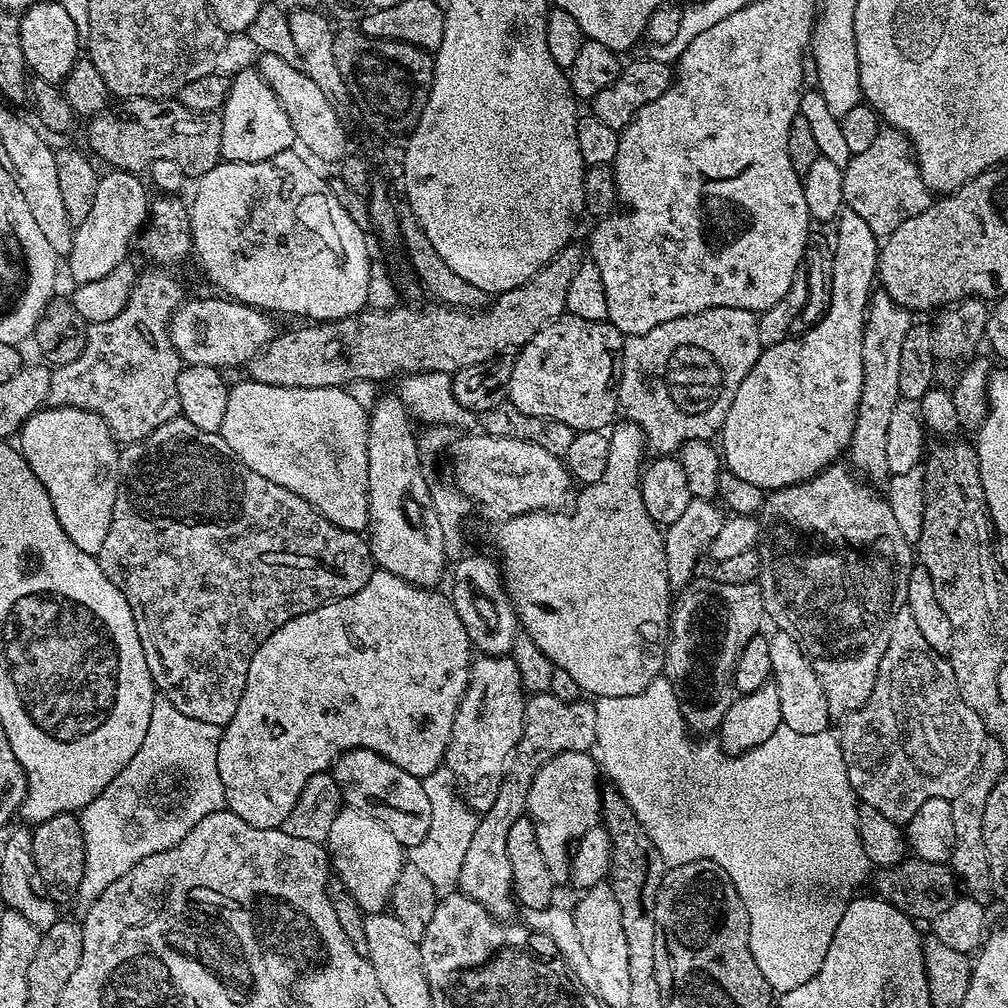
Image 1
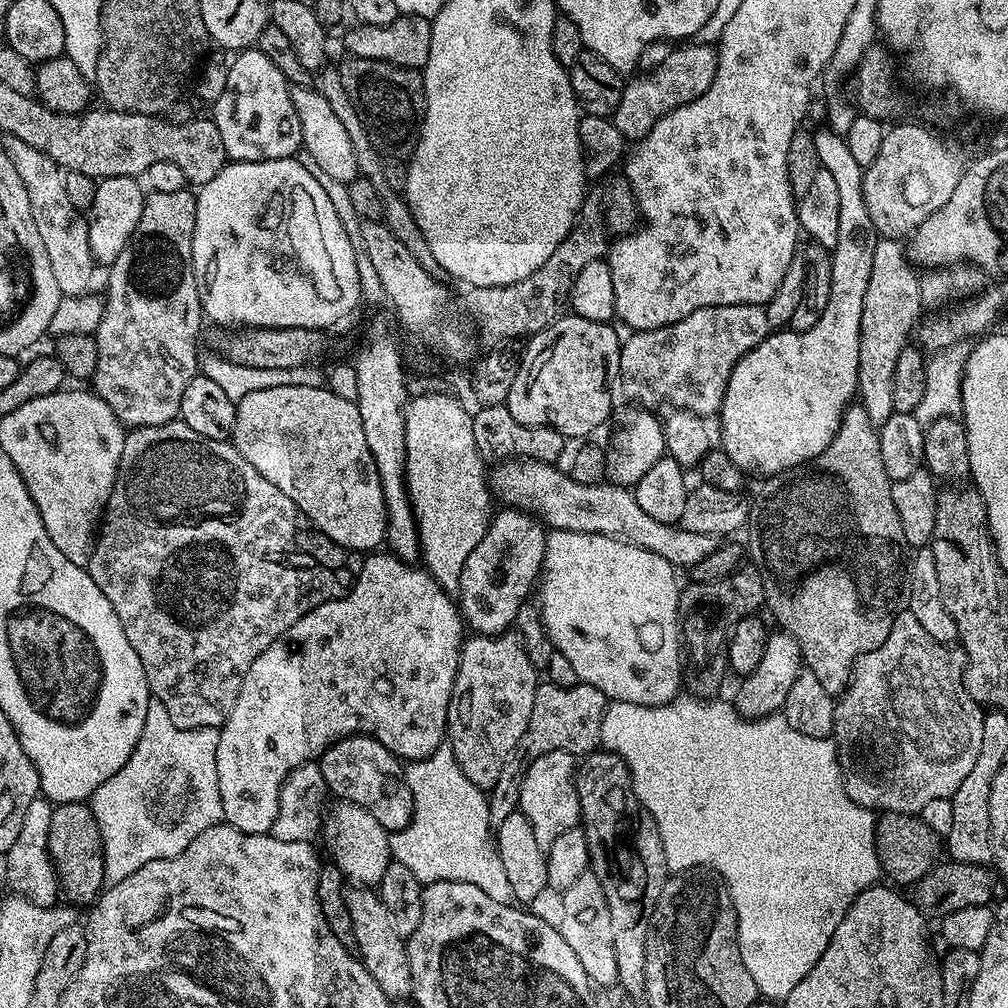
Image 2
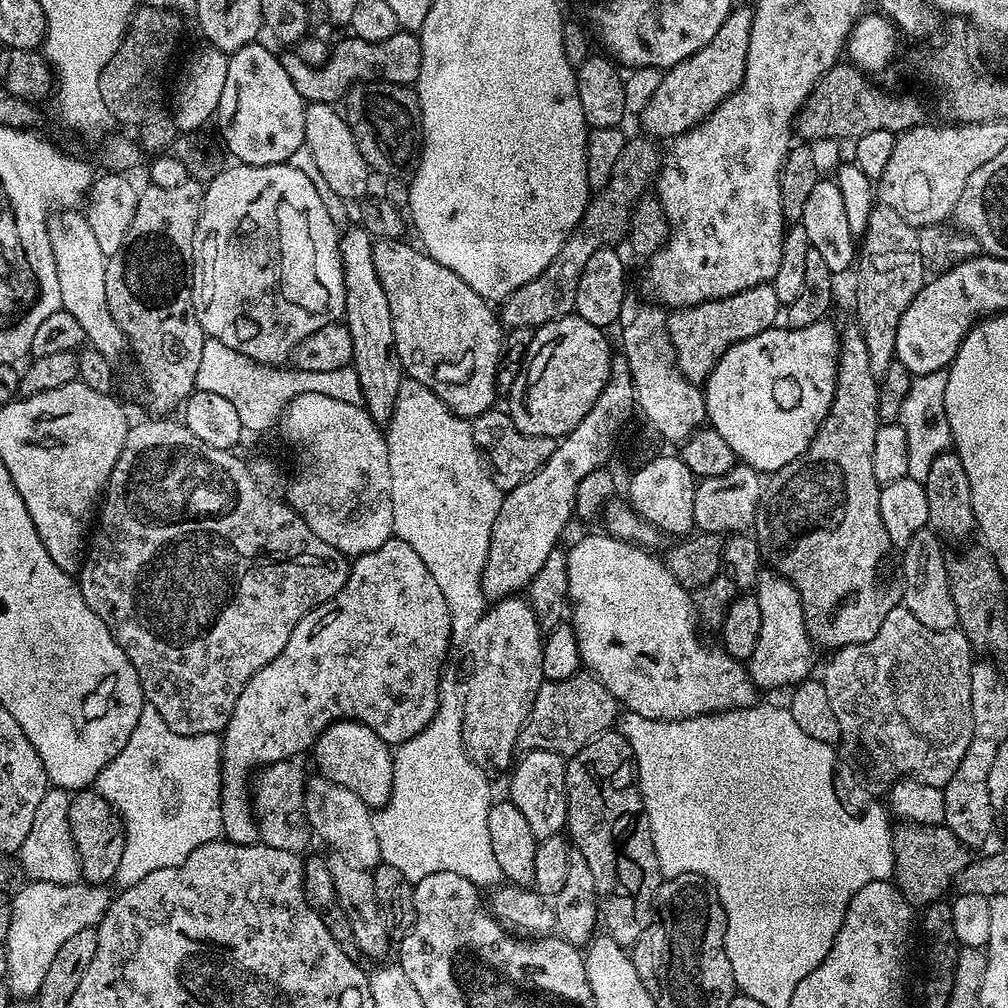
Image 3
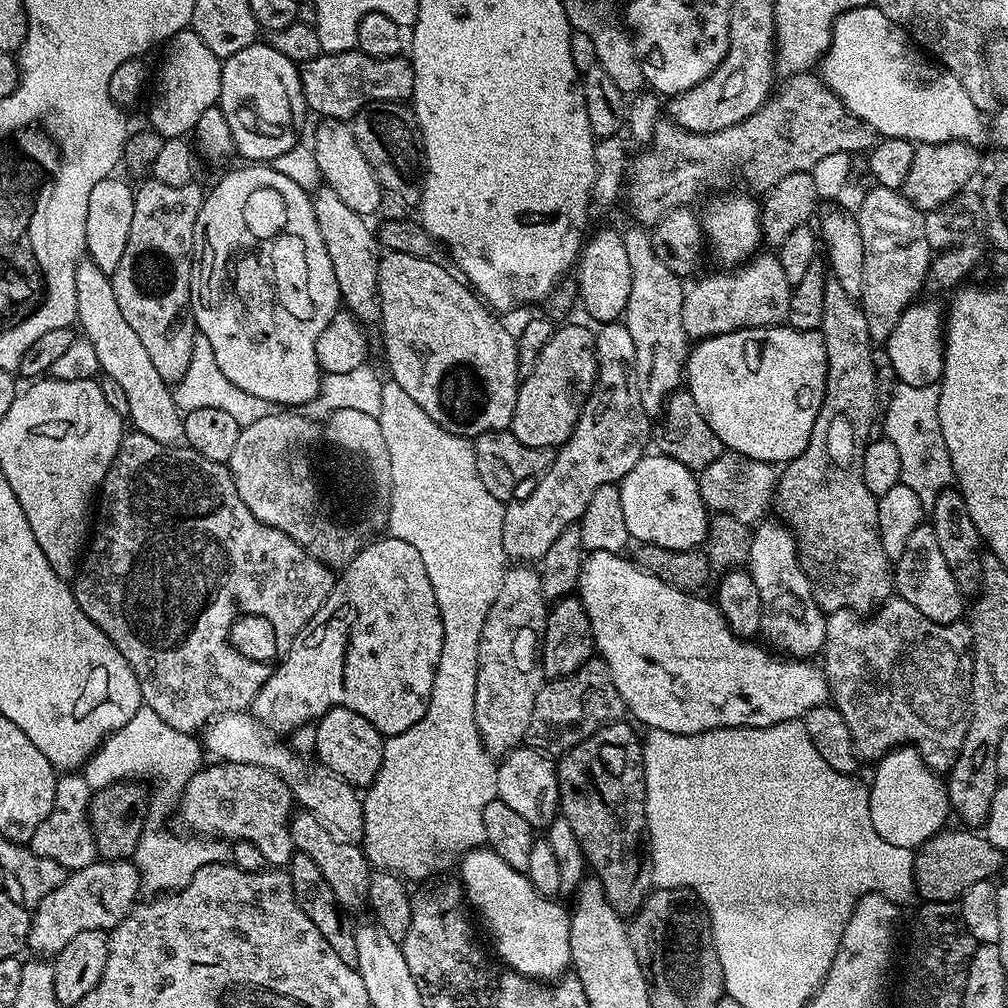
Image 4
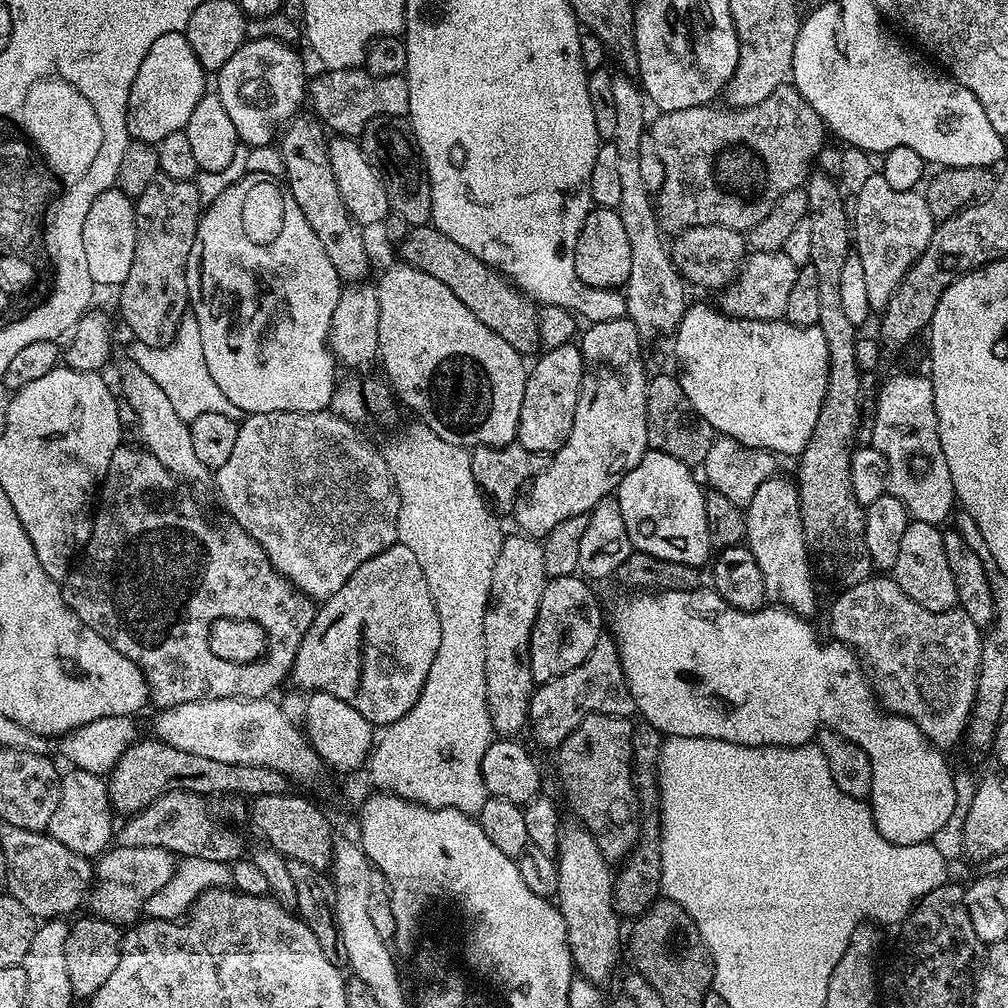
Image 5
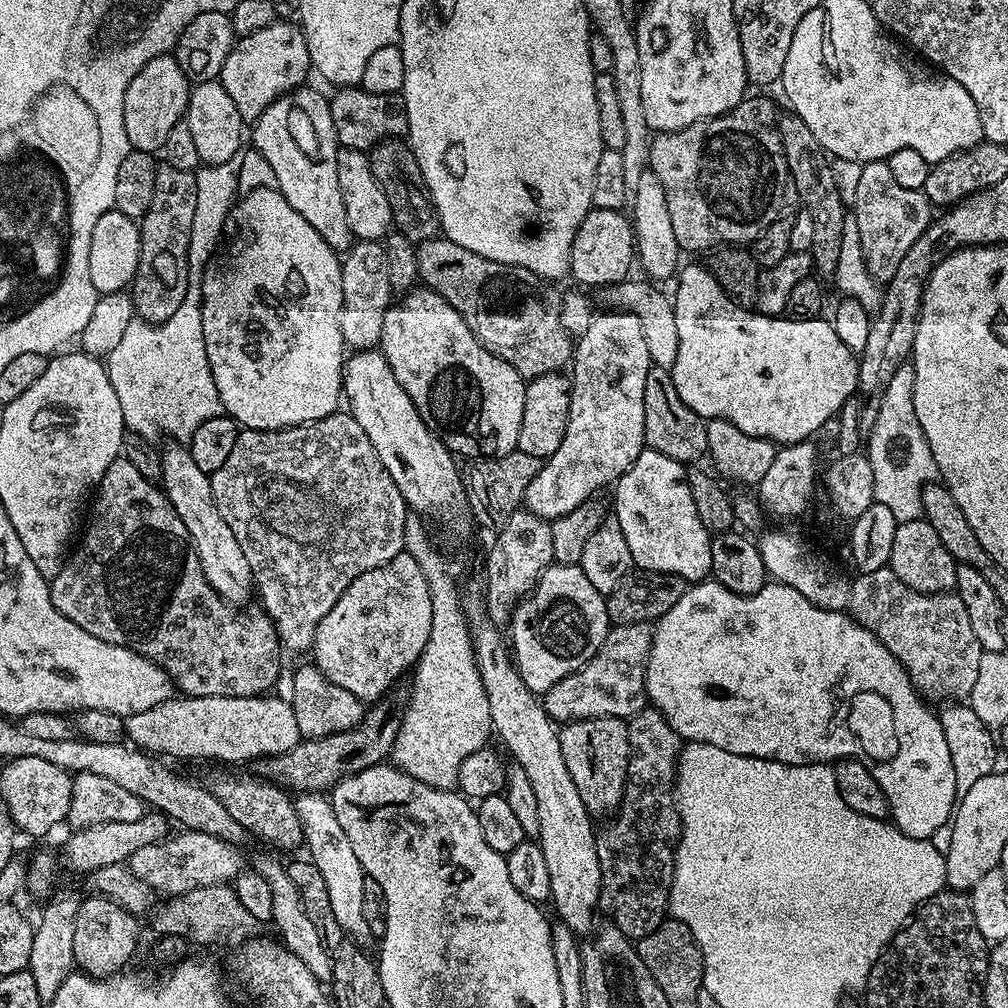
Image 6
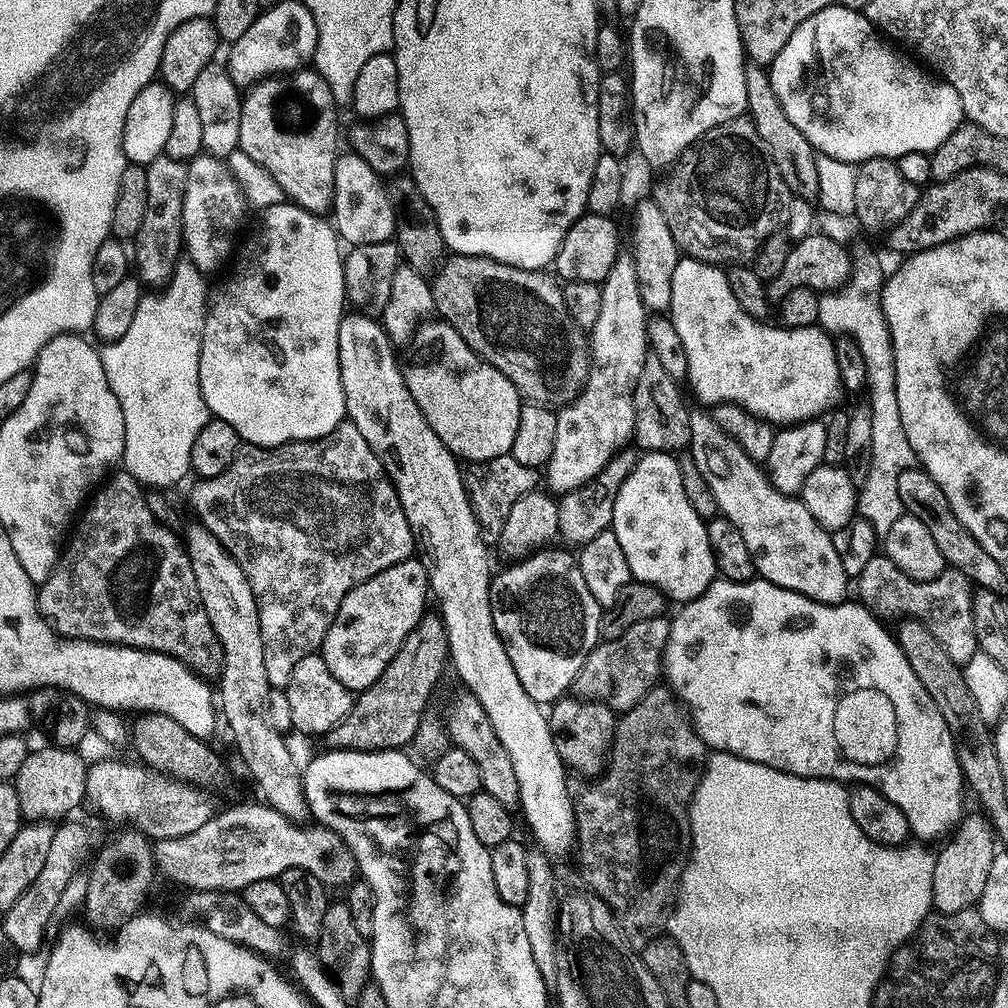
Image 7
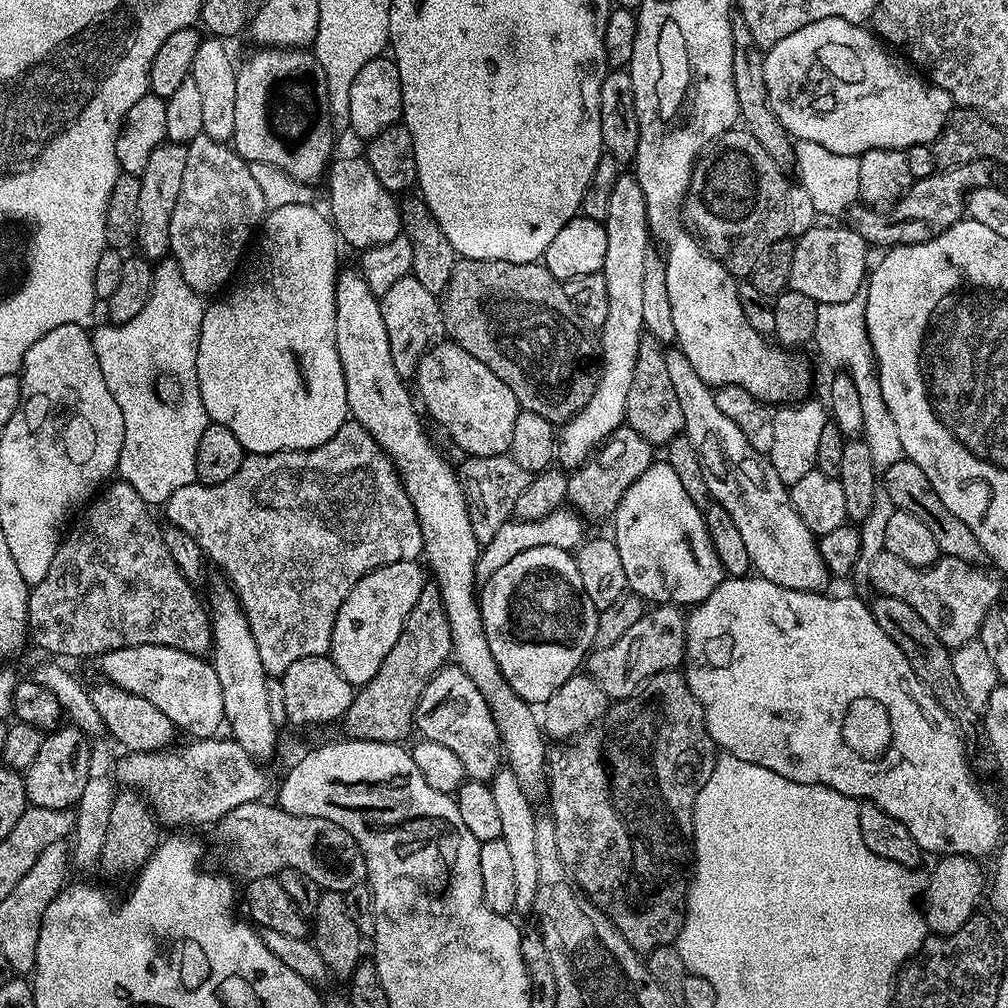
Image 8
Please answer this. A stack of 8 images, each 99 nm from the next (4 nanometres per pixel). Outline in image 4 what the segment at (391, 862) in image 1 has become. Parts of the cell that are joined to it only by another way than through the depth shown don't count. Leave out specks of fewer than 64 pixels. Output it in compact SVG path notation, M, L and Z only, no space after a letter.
M248 710L217 716L202 732L202 744L207 755L209 752L212 758L220 762L229 760L239 764L262 766L278 774L278 778L282 778L282 782L286 782L286 786L291 790L293 801L303 811L314 814L318 823L324 829L330 830L330 834L334 834L338 842L359 845L364 838L364 806L361 793L315 759L307 760L306 757L291 752L280 740L283 739L277 733L269 732Z

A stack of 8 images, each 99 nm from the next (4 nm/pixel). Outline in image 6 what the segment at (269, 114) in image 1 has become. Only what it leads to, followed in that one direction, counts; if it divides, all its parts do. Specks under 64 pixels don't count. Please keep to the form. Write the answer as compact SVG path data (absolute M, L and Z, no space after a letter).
M277 22L249 36L239 37L222 66L218 81L230 94L244 122L254 122L279 96L292 92L305 83L313 71L310 50L299 23Z

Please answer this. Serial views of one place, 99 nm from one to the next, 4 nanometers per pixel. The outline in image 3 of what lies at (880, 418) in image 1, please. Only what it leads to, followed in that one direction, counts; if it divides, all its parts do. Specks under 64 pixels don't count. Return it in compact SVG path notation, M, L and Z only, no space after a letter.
M883 206L873 207L868 228L858 244L858 267L856 272L856 316L855 323L860 325L862 338L866 340L866 351L870 354L870 370L877 378L882 377L887 367L896 359L895 338L902 314L914 301L914 296L926 281L922 254L918 250L918 231L907 224L894 210Z

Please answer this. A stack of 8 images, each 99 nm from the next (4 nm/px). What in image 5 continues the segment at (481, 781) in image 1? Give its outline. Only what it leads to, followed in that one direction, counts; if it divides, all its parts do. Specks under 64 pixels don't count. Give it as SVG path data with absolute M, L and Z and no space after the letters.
M505 535L502 550L498 550L498 562L494 562L494 578L490 582L488 613L484 619L486 702L493 733L504 738L525 731L528 722L528 707L534 691L528 647L544 586L550 579L542 563L543 543L535 536L515 535Z

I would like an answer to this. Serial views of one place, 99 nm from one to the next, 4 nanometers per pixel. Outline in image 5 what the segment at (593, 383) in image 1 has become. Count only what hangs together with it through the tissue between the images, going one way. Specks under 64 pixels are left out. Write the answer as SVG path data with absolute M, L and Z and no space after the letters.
M575 343L549 348L543 355L536 365L531 365L528 374L516 440L526 450L555 454L566 438L570 438L570 430L574 426L574 410L578 406L584 377L584 359Z

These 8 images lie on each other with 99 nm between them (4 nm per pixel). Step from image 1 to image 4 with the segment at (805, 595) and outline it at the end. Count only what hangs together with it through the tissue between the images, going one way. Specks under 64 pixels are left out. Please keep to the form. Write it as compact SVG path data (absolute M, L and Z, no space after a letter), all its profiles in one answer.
M831 274L825 275L822 322L819 326L819 334L824 339L826 346L826 358L828 359L828 369L826 370L826 386L824 387L824 397L822 398L822 406L818 410L818 418L814 422L814 430L810 434L810 442L806 442L806 450L802 450L802 454L798 454L793 460L787 461L783 465L782 471L779 473L776 482L776 495L774 497L774 508L777 508L779 519L788 525L788 529L792 531L792 537L796 540L796 553L800 559L802 570L806 574L808 581L812 583L812 593L818 602L818 606L825 614L837 612L843 608L857 614L868 614L880 607L885 600L889 599L894 592L894 564L888 559L886 550L882 550L882 538L878 534L878 506L876 501L878 497L870 494L870 489L866 487L866 482L862 478L862 458L864 457L864 448L868 444L868 431L870 430L870 422L876 409L876 386L875 372L878 365L877 358L872 357L872 348L874 341L870 338L870 334L866 330L866 314L861 310L857 297L846 294L846 290L842 290L842 282L838 282L838 278L834 278Z

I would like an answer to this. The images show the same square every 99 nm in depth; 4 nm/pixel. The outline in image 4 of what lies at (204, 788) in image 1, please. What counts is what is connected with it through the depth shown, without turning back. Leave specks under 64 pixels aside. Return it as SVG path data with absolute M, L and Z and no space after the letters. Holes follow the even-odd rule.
M141 706L118 730L114 730L101 742L96 753L82 766L84 781L92 789L105 788L121 782L147 782L156 789L150 792L150 816L160 820L180 803L180 795L190 778L202 767L202 744L193 733L179 732L174 726L166 726L154 710ZM149 827L136 847L134 863L140 872L140 882L145 893L171 894L191 882L194 874L207 864L223 864L229 859L230 848L219 838L188 838L167 836L160 828Z

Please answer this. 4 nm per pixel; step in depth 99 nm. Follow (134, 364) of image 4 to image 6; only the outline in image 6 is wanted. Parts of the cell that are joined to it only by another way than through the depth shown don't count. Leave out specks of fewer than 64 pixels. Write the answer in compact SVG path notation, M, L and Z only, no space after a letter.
M174 447L178 448L164 448L161 455L162 491L190 534L208 585L229 604L240 606L254 592L250 562L246 562L246 554L242 554L242 546L238 546L234 530L230 530L226 518L218 514L218 506L212 494L211 475L196 465L187 447Z

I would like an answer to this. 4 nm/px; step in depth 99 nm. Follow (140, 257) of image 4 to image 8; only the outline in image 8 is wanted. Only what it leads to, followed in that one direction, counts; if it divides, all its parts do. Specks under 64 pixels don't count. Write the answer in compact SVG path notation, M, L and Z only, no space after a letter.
M165 142L157 146L146 162L146 170L139 174L138 190L138 234L135 247L145 260L160 262L169 255L170 214L182 191L182 173L186 171L186 147L182 144Z

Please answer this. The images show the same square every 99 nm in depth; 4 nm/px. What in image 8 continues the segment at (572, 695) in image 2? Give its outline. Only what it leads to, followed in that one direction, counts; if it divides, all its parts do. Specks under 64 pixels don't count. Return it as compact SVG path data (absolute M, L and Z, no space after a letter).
M670 604L649 607L644 616L638 618L638 622L634 622L634 626L630 626L630 630L626 630L626 634L618 638L618 642L614 642L614 646L596 648L587 657L587 675L598 682L598 686L602 686L609 701L634 696L651 676L681 667L687 625L685 613L679 607Z

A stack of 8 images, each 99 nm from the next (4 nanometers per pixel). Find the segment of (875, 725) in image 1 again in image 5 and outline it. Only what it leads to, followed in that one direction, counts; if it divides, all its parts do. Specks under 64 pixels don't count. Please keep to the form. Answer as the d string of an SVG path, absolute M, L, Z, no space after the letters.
M873 574L867 580L858 582L854 586L844 588L841 596L832 604L832 632L837 641L848 645L855 651L856 657L860 659L860 663L871 683L872 690L876 694L879 707L887 710L889 713L897 716L905 716L907 720L912 720L914 726L918 726L918 730L922 730L922 734L931 744L935 744L941 750L949 750L955 746L956 742L961 740L962 735L968 726L968 717L972 714L972 703L976 701L976 683L978 682L978 674L980 673L980 646L982 643L982 629L972 619L970 614L966 614L959 606L946 610L945 612L935 612L934 610L926 610L926 606L918 606L918 602L914 602L914 598L907 596L903 590L888 574Z

